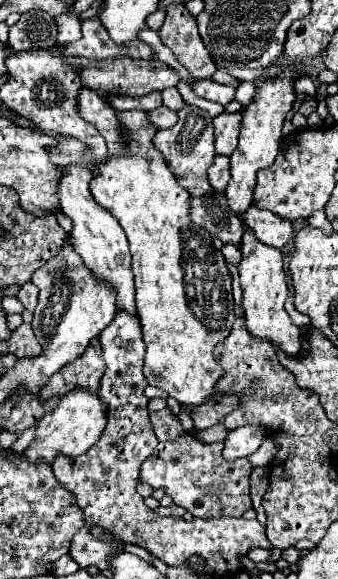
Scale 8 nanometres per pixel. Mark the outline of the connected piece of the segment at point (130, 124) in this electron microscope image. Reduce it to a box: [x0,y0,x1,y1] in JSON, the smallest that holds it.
[91,111,237,407]

